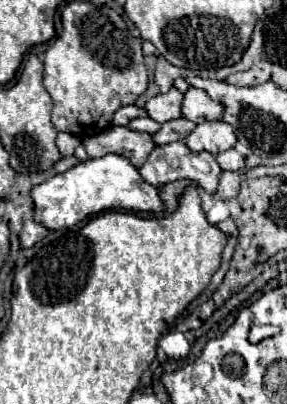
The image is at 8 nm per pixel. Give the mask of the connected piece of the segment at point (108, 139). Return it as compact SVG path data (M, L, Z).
M111 126L97 136L83 138L81 144L87 150L89 158L99 158L109 152L115 152L129 158L129 162L137 168L143 166L143 162L155 148L149 132L137 132L127 126Z

